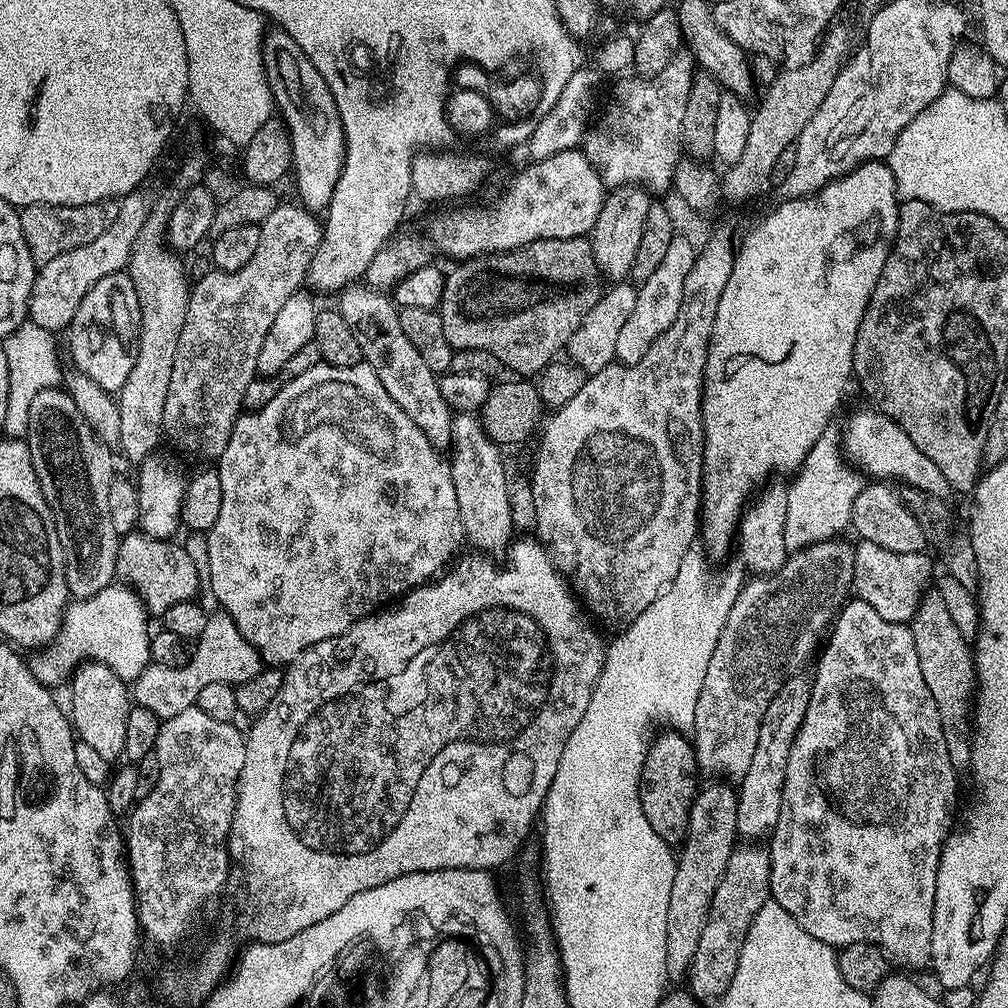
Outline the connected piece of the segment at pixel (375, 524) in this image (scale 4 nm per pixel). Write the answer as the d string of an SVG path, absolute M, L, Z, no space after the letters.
M323 362L318 366L310 366L310 370L286 382L286 386L282 386L282 390L278 390L270 402L261 408L245 411L234 422L230 442L226 442L226 450L222 450L218 461L218 471L222 478L222 507L218 509L218 522L214 522L214 526L206 533L210 577L221 609L228 613L245 640L255 646L265 665L287 666L310 646L350 630L350 626L354 626L354 622L363 616L370 616L404 593L429 583L445 567L443 564L461 551L460 544L465 543L465 536L459 517L454 478L449 461L440 456L443 456L441 449L435 448L430 438L426 438L426 434L414 426L414 421L403 412L402 406L398 406L398 402L386 394L386 386L378 382L378 374L374 374L371 366L363 362L345 368Z

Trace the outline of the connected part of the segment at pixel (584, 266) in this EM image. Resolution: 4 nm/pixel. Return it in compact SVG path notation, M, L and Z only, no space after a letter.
M582 236L535 240L513 252L493 252L455 267L447 273L438 309L446 342L454 350L486 350L507 371L512 371L509 373L520 378L535 377L567 349L574 330L582 326L586 314L598 306L602 295L602 277L594 262L592 241Z

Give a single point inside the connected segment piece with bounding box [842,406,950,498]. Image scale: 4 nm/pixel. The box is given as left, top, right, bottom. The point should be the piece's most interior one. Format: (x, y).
(874, 442)

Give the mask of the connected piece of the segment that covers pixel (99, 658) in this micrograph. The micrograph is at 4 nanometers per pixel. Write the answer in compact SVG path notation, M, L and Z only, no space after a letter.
M113 582L98 594L76 598L64 610L64 621L58 634L31 657L30 667L36 681L45 686L67 685L73 672L85 662L110 666L118 678L134 682L150 663L148 641L150 639L150 613L140 601L135 588Z

